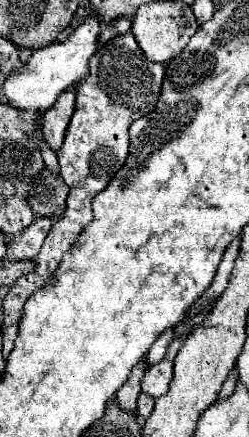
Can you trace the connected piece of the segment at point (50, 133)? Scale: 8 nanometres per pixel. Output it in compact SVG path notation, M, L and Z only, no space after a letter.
M66 90L66 94L60 94L58 102L54 102L54 106L42 116L42 136L54 152L58 152L64 142L64 132L74 112L74 98L76 90Z

